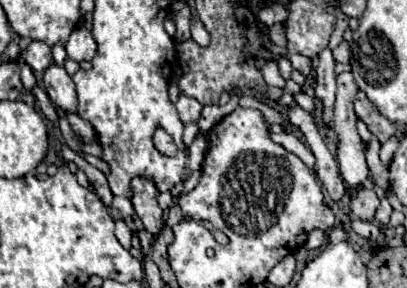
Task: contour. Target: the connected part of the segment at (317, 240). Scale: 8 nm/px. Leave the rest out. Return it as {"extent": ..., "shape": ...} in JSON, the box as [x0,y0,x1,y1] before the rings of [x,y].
{"extent":[304,229,326,251],"shape":[[[314,229],[314,231],[308,235],[304,247],[310,249],[310,251],[312,251],[312,249],[320,249],[320,247],[324,245],[324,241],[326,241],[326,233],[320,231],[320,229]]]}

